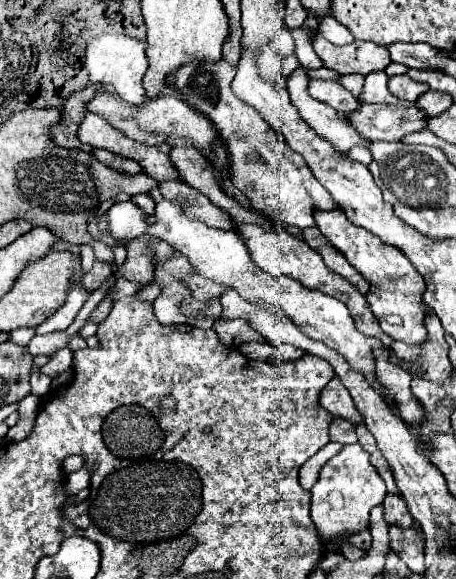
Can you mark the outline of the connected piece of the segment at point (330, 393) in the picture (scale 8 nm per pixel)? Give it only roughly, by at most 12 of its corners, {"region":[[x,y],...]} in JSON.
{"region":[[335,377],[321,393],[333,417],[363,423],[349,391]]}

